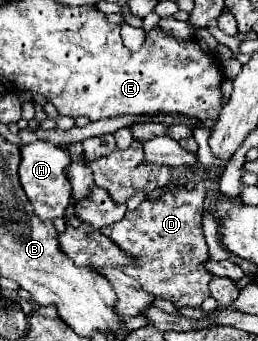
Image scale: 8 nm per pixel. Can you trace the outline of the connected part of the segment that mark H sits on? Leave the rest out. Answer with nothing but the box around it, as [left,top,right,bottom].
[19,143,71,221]

